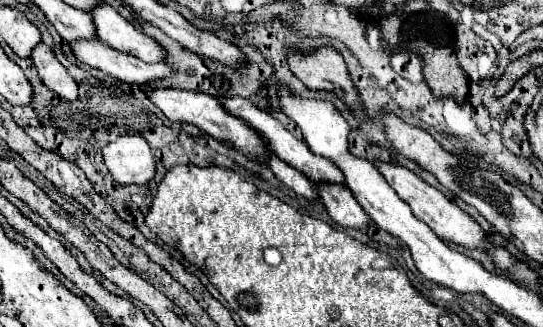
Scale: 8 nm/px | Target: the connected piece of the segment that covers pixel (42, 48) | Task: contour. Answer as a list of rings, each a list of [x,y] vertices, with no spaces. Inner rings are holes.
[[[39,44],[31,54],[33,64],[37,66],[37,72],[47,88],[55,90],[65,100],[77,100],[79,98],[79,84],[69,76],[67,68],[55,58],[53,50],[47,44]]]

